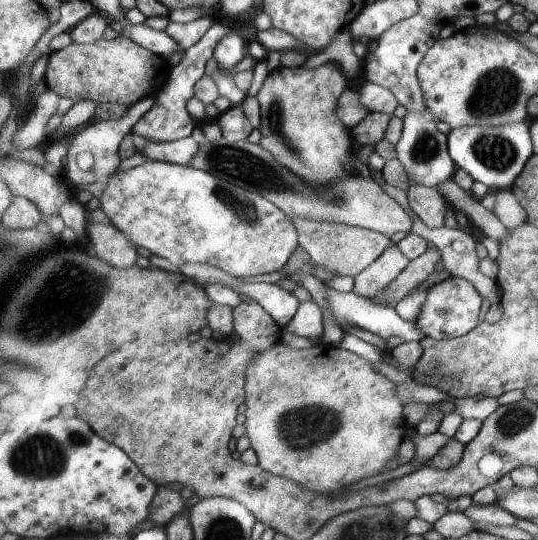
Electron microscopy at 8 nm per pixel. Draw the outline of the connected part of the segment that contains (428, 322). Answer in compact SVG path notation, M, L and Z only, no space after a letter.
M452 276L428 291L427 302L417 321L418 327L421 327L428 337L437 340L451 340L468 335L481 324L480 316L485 301L479 289L470 280Z

